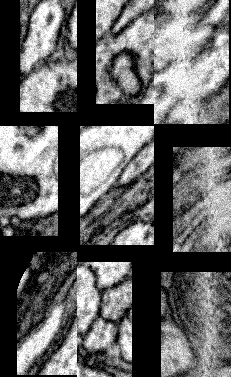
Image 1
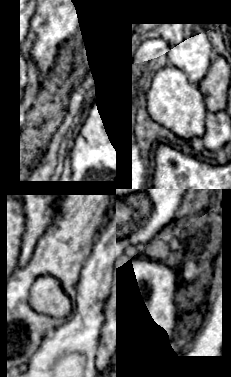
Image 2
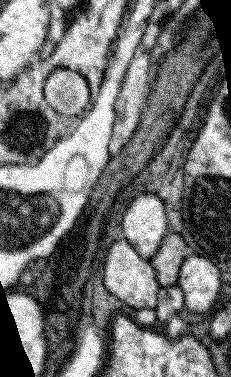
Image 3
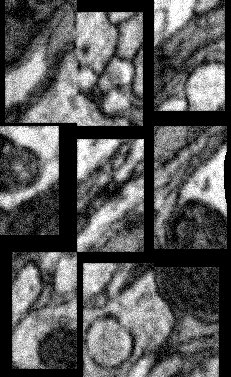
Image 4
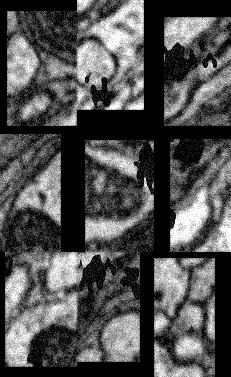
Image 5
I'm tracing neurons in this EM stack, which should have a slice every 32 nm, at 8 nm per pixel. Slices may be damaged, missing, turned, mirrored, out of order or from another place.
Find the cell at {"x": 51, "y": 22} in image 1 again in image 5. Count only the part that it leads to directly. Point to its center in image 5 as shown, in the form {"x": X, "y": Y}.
{"x": 11, "y": 295}

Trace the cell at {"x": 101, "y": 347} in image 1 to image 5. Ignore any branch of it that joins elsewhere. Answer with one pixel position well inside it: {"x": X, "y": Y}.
{"x": 191, "y": 319}

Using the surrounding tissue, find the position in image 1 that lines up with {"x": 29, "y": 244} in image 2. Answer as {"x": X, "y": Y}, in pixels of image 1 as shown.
{"x": 127, "y": 15}

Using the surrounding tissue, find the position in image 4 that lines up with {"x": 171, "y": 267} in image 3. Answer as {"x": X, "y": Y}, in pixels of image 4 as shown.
{"x": 134, "y": 43}

